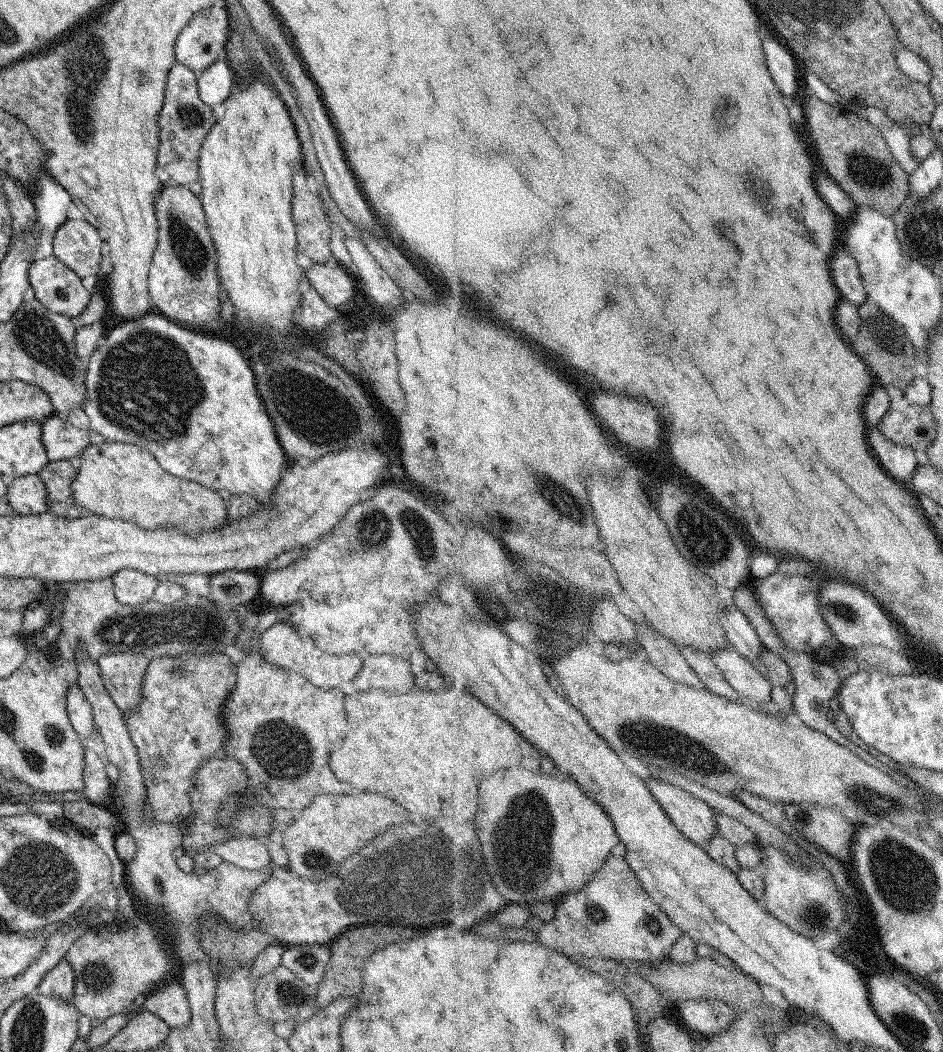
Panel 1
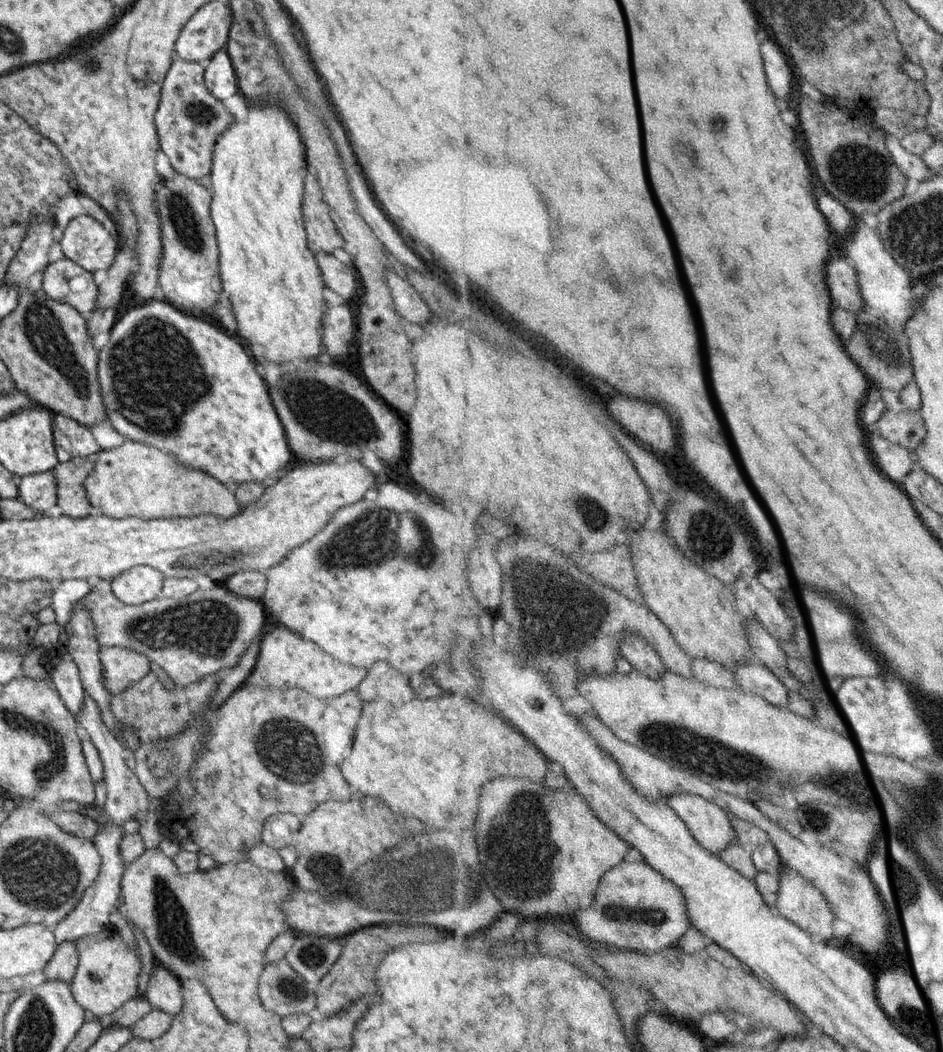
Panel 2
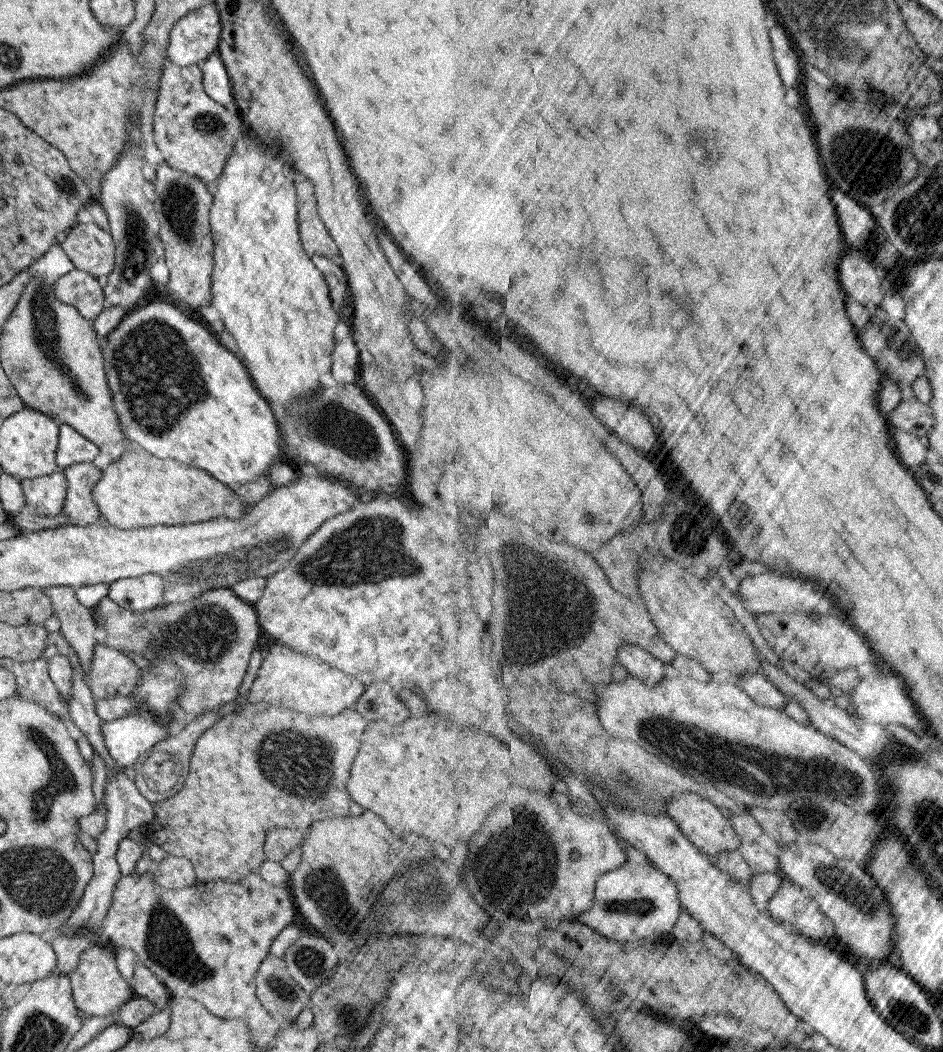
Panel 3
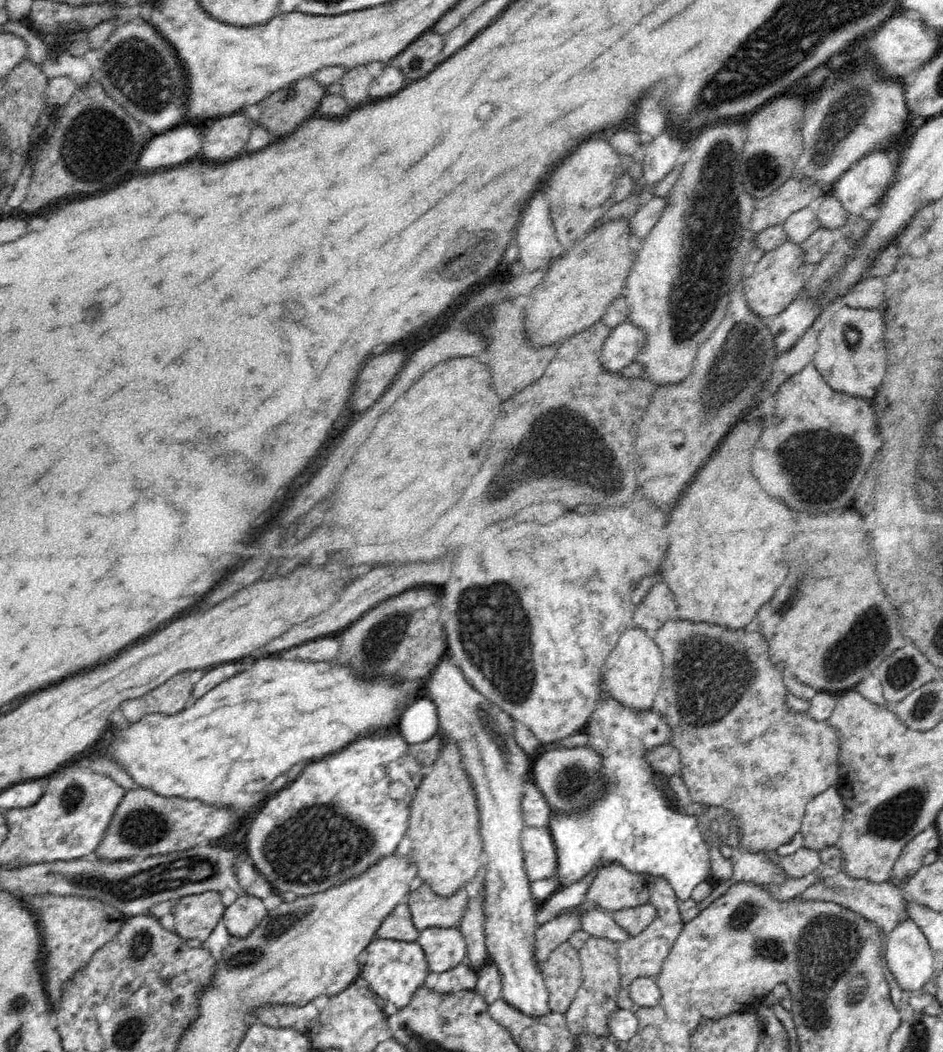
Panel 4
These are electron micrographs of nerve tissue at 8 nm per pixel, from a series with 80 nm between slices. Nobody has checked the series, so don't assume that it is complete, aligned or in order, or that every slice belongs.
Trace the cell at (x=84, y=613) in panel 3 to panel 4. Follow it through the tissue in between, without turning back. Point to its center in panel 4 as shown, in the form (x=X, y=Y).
(x=557, y=932)

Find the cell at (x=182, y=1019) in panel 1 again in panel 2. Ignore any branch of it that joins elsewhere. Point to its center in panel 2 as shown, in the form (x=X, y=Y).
(x=164, y=992)

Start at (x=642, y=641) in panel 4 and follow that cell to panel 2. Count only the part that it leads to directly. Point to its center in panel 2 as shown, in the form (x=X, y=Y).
(x=285, y=660)

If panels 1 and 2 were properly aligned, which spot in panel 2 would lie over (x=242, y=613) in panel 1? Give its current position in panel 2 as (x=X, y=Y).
(x=245, y=612)

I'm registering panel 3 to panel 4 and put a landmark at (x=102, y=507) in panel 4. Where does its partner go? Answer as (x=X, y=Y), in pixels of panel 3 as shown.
(x=505, y=167)

